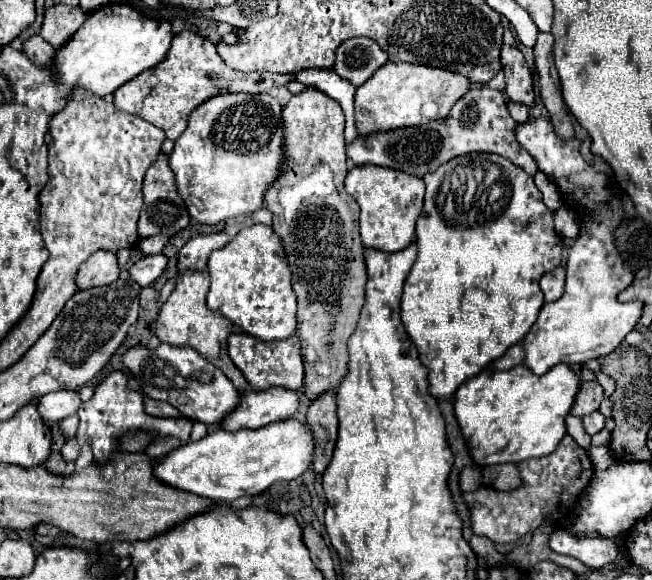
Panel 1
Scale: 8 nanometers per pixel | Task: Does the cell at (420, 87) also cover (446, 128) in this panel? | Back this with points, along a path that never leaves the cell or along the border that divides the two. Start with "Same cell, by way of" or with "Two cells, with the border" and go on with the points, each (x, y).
Two cells, with the border (384, 132), (409, 128), (410, 126), (421, 126), (435, 119), (445, 118), (450, 113), (452, 106), (472, 86)

